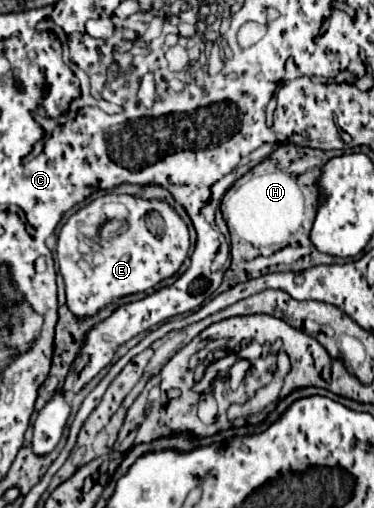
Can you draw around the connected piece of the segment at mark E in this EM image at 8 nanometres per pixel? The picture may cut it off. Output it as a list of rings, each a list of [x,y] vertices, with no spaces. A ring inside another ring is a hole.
[[[110,193],[104,197],[98,197],[90,205],[82,207],[78,213],[74,213],[66,221],[66,225],[62,227],[60,237],[58,237],[56,257],[58,257],[58,267],[60,267],[60,273],[64,279],[64,287],[66,287],[66,305],[74,317],[82,319],[88,315],[96,315],[100,309],[104,309],[106,305],[110,305],[116,299],[152,289],[158,283],[162,283],[178,273],[178,269],[182,267],[182,263],[188,255],[188,247],[190,247],[188,227],[168,203],[158,201],[158,199],[146,201],[146,199],[138,199],[132,195],[110,195]],[[110,201],[118,201],[128,207],[128,211],[130,211],[128,223],[132,223],[132,225],[128,227],[126,235],[118,237],[118,245],[100,249],[100,261],[92,261],[80,251],[80,243],[86,237],[90,237],[90,233],[94,233],[94,227],[100,229],[106,223],[106,215],[104,215],[102,207]],[[152,211],[160,213],[160,217],[162,217],[162,223],[166,229],[162,237],[154,237],[146,225],[146,219]]]

